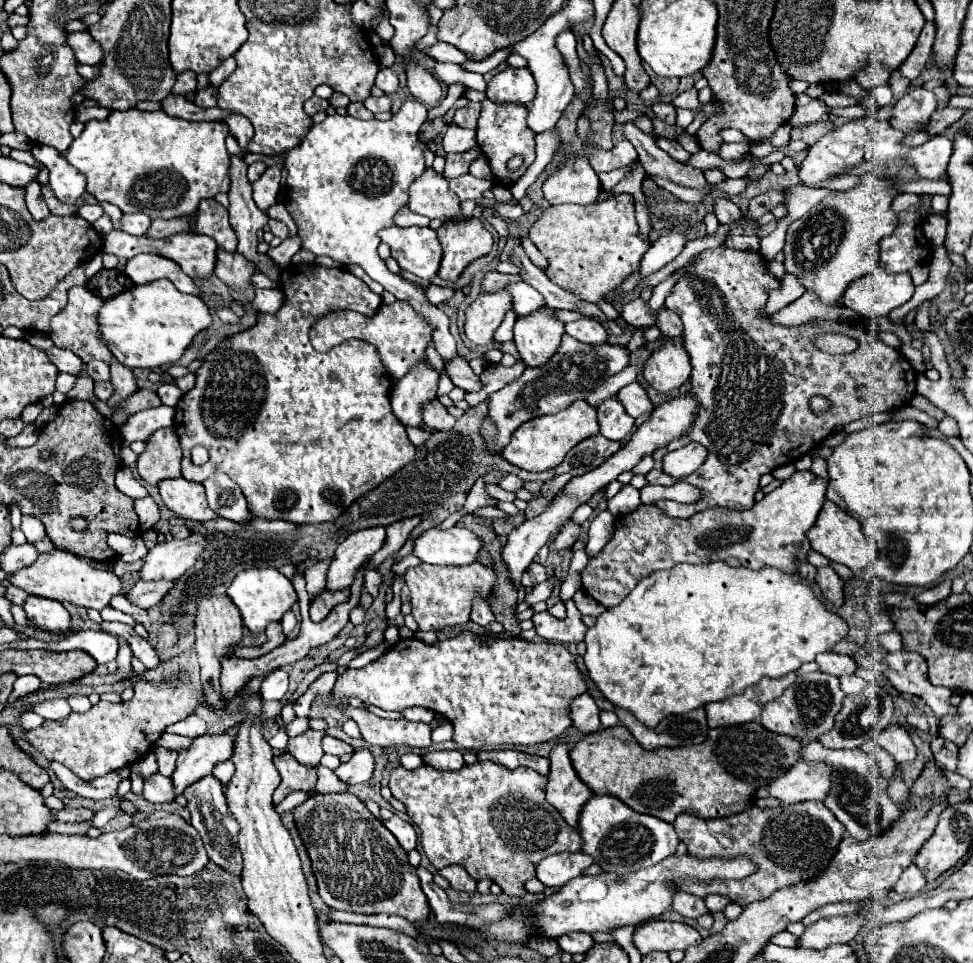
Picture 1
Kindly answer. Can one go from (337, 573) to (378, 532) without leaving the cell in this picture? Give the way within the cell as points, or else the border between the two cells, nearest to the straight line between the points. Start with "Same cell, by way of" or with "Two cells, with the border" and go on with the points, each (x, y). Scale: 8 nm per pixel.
Same cell, by way of (349, 565)

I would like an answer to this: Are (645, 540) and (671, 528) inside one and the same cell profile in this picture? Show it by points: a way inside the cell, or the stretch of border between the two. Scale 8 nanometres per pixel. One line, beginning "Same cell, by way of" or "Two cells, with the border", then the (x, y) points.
Same cell, by way of (656, 525)

